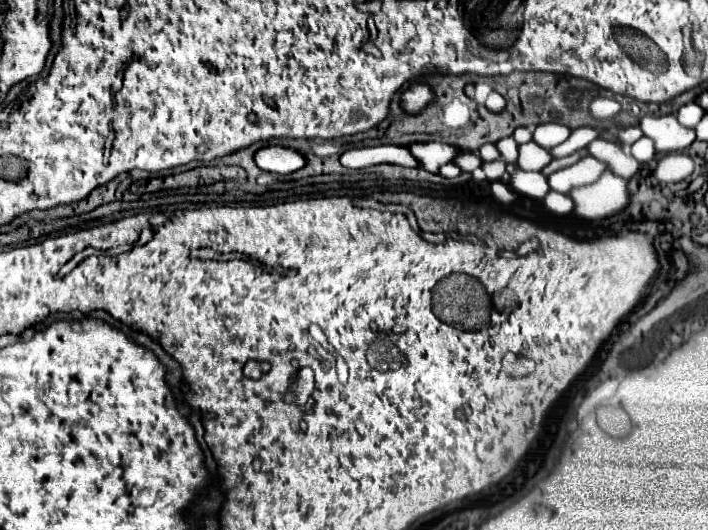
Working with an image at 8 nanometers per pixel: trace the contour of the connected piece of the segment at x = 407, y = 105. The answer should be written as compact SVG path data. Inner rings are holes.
M413 85L401 95L401 105L409 113L419 113L431 101L433 101L433 93L427 85Z

